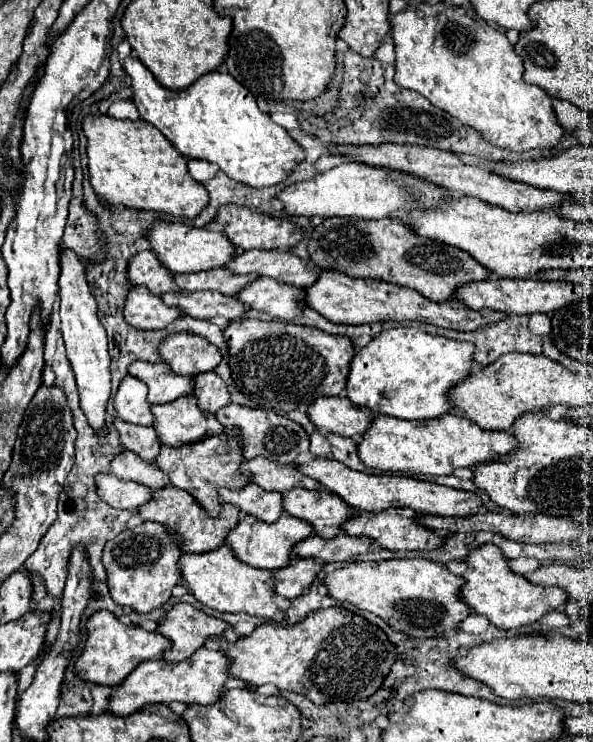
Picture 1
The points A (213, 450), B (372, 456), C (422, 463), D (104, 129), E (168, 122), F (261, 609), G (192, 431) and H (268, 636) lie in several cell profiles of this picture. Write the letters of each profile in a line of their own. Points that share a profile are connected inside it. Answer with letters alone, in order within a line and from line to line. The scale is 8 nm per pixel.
A
B C
D
E
F
G
H

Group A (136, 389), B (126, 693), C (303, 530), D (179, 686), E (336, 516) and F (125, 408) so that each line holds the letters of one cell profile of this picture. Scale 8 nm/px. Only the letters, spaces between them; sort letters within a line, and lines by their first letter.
A F
B D
C
E

